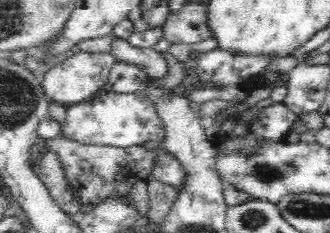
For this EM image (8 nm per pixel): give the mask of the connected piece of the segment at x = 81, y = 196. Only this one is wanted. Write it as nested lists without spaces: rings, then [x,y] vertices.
[[[56,137],[42,141],[42,151],[56,154],[64,181],[72,195],[79,201],[78,217],[94,213],[106,201],[122,201],[132,189],[152,176],[154,165],[159,159],[156,147],[134,145],[132,147],[110,147],[108,145],[82,145],[77,141]]]

